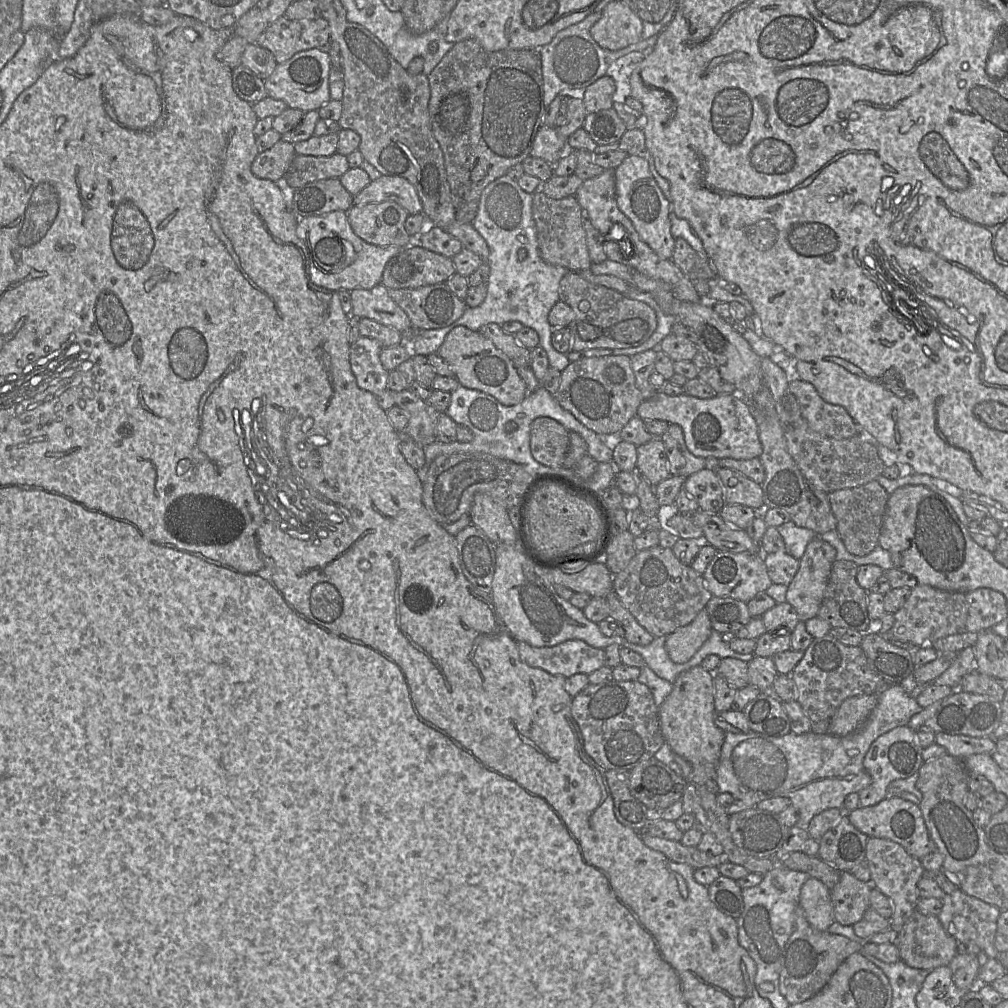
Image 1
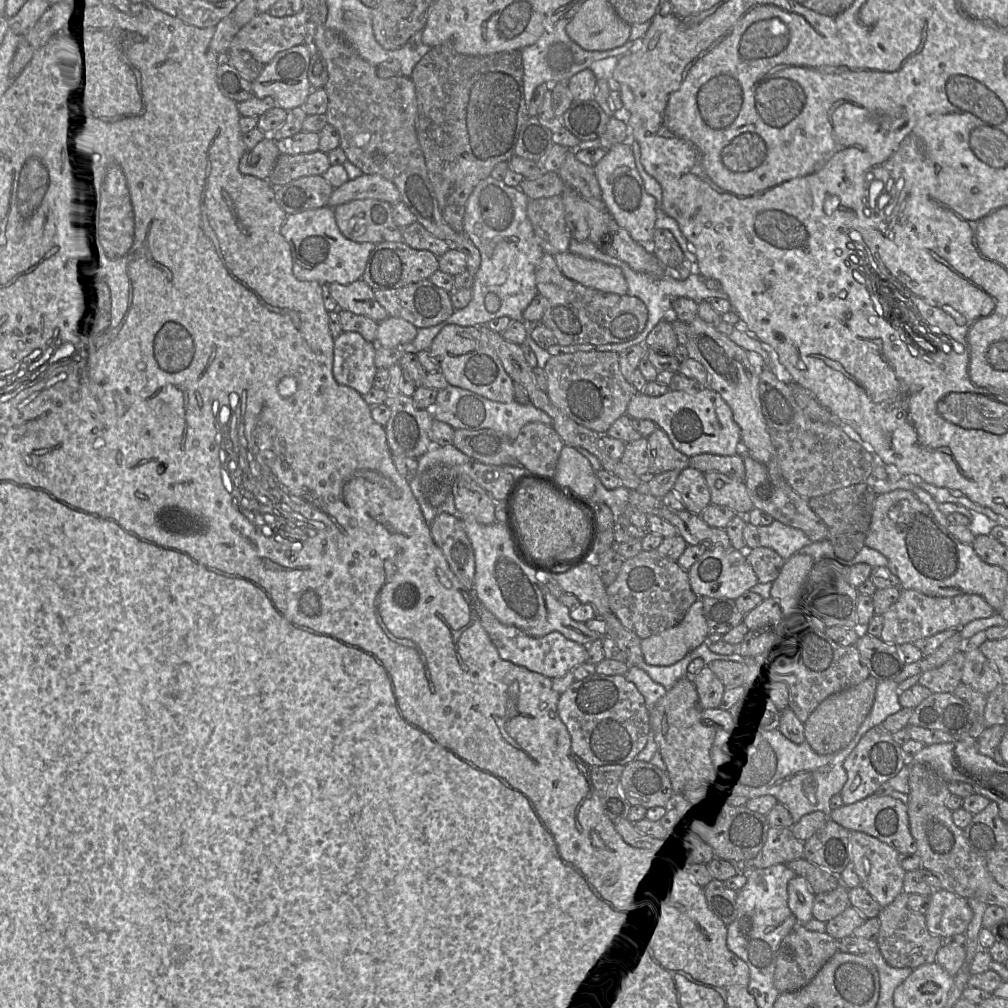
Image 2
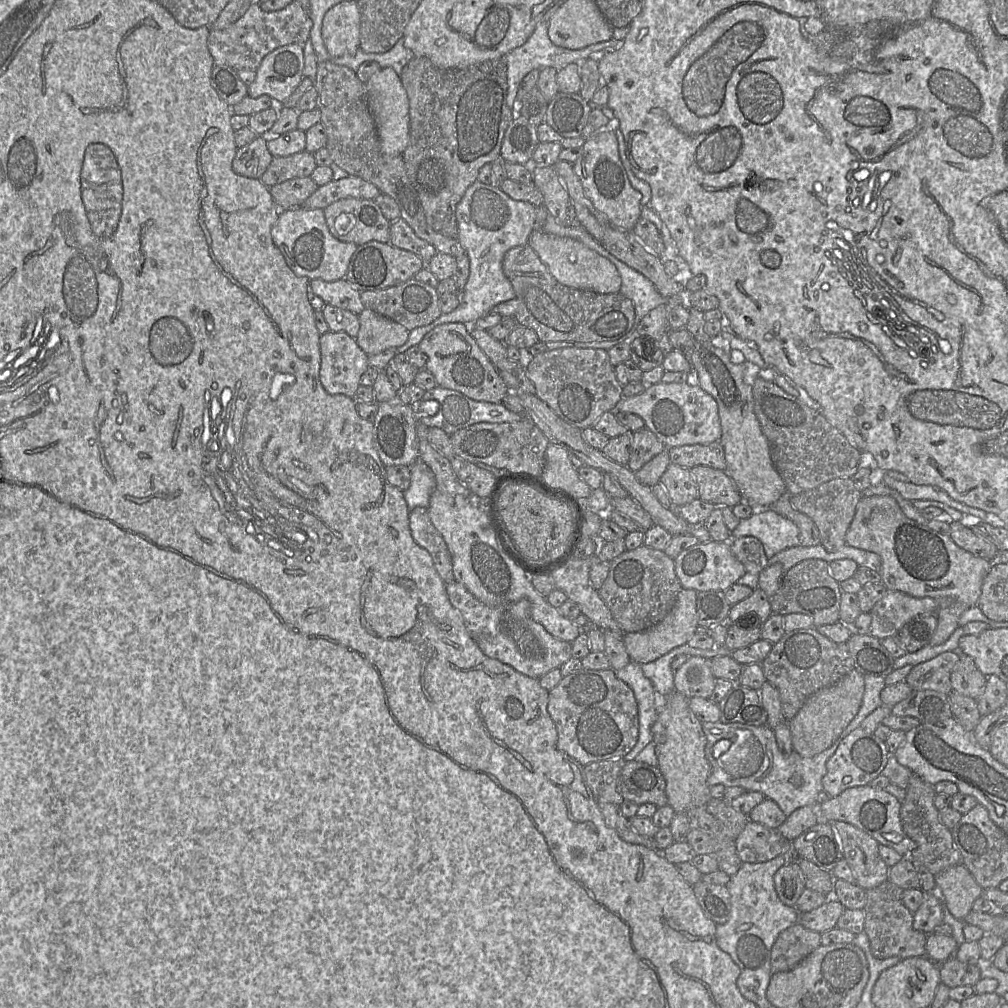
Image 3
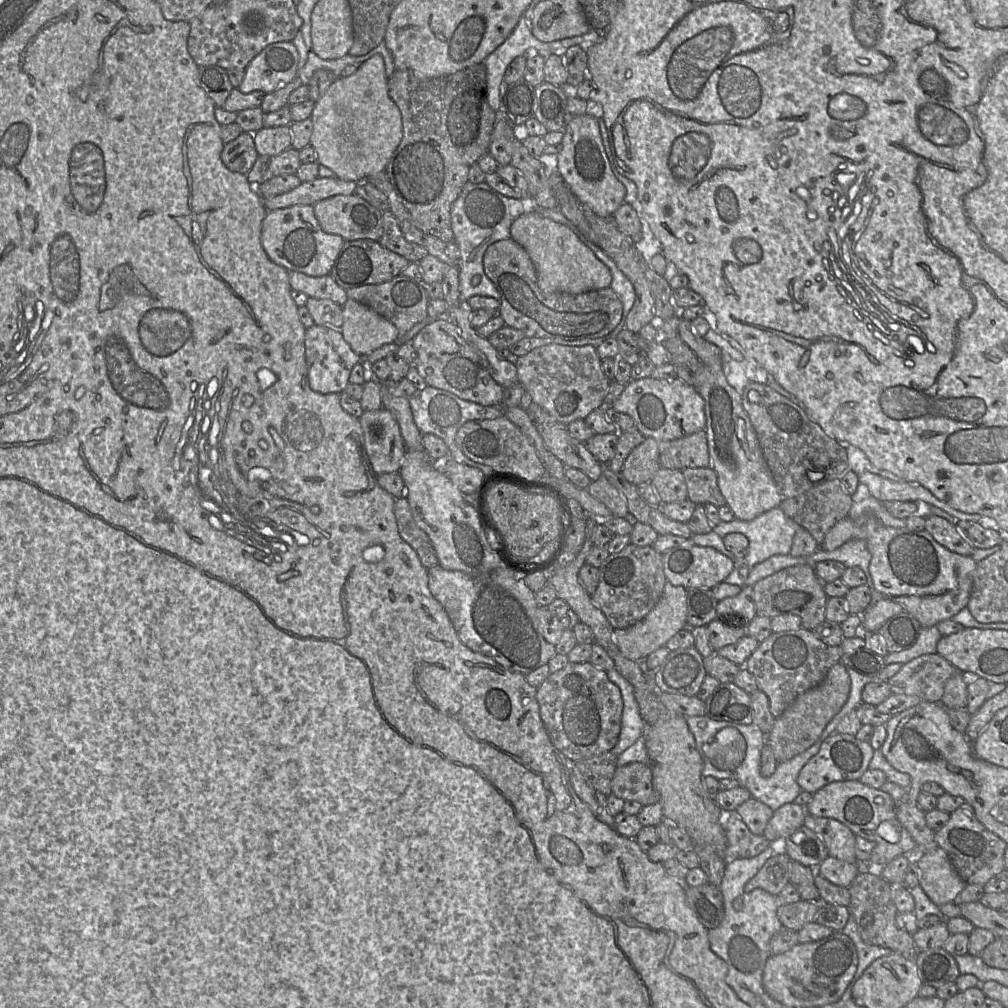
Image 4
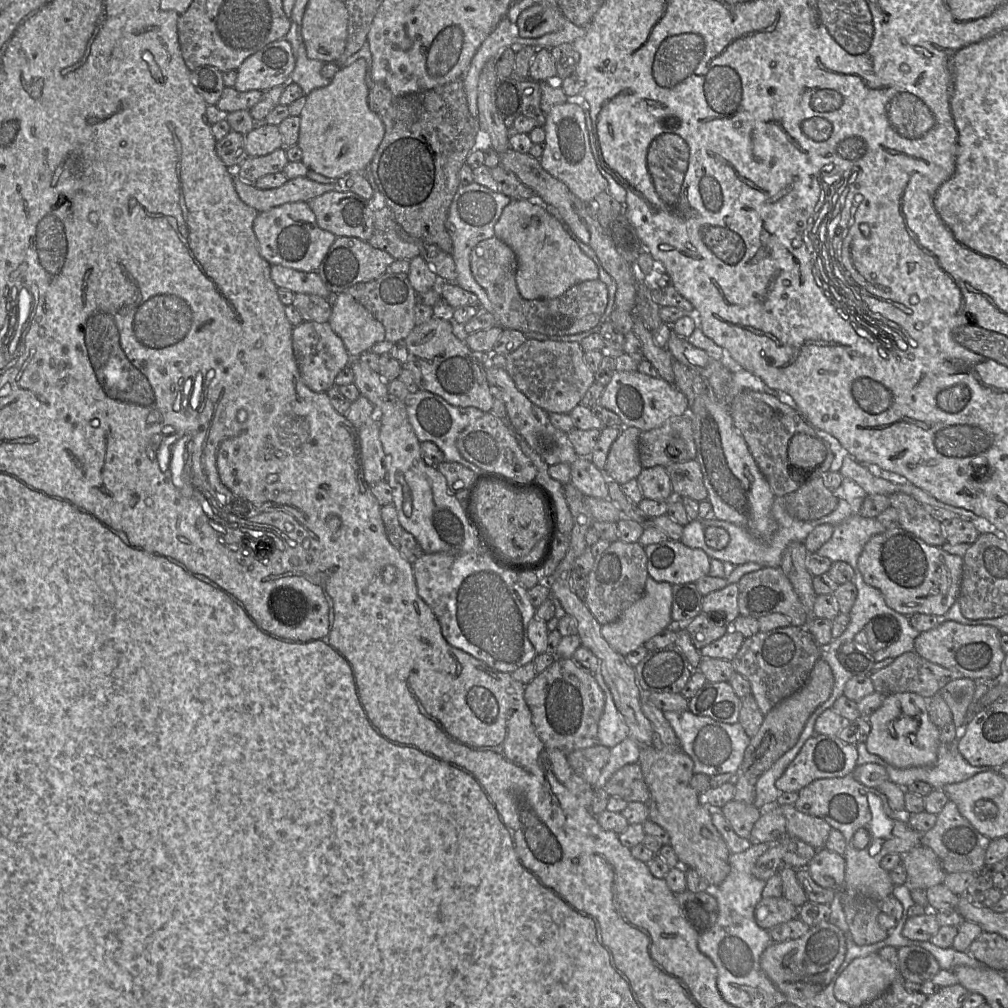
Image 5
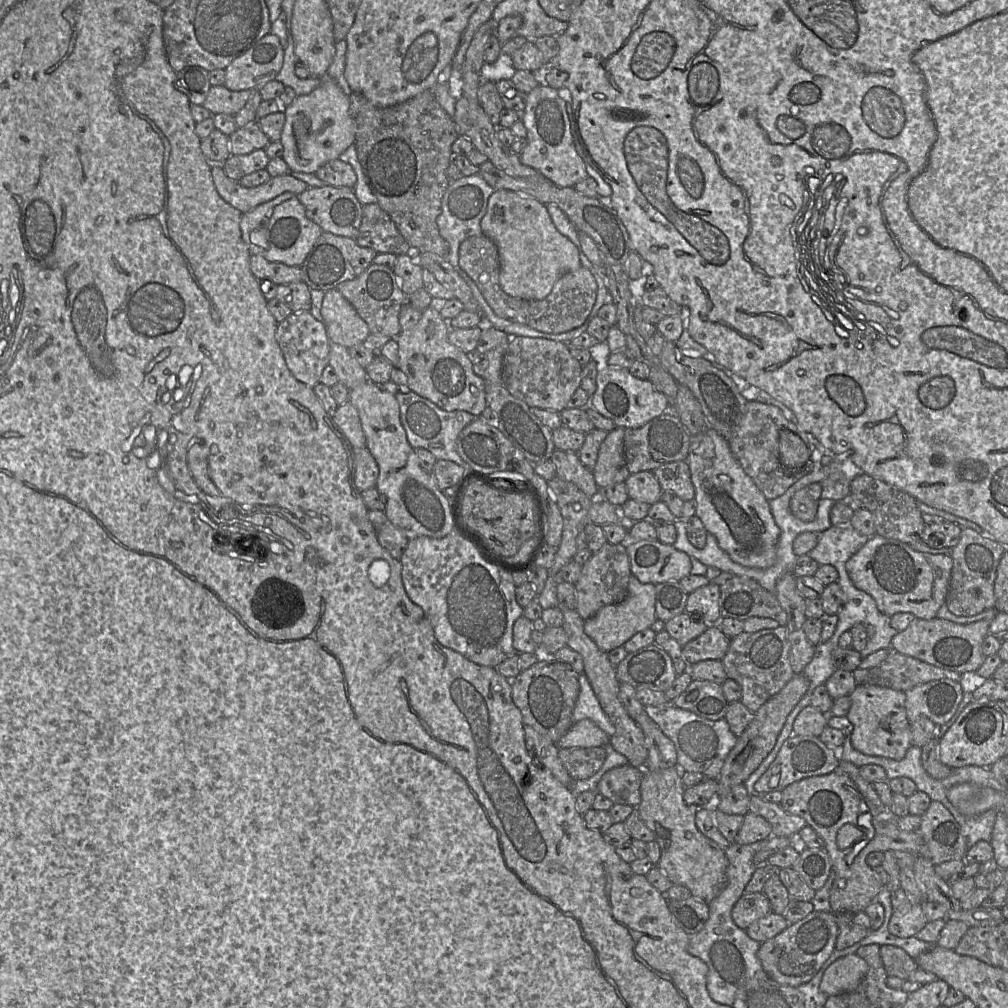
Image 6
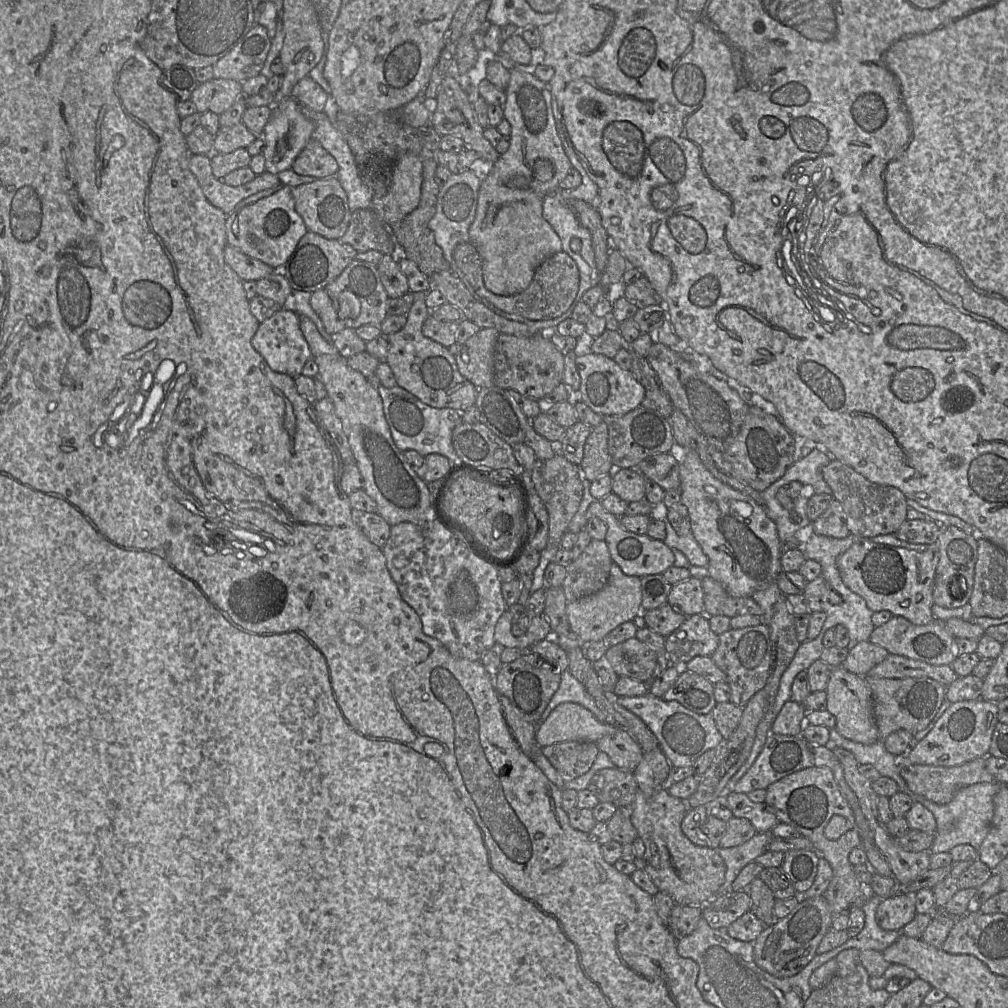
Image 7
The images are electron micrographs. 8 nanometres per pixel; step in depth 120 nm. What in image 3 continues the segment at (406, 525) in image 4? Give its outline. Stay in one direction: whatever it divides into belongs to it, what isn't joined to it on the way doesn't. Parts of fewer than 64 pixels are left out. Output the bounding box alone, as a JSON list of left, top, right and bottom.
[409,507,455,583]

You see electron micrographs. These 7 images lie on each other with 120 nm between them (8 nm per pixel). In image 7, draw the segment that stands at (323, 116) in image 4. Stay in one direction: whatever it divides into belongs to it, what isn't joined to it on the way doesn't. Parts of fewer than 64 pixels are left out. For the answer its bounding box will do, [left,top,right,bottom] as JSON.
[261,96,314,174]

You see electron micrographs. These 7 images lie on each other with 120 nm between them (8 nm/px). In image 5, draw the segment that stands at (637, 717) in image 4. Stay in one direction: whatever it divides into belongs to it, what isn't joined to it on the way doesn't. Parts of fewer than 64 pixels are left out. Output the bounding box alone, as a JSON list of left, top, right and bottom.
[594,672,629,748]

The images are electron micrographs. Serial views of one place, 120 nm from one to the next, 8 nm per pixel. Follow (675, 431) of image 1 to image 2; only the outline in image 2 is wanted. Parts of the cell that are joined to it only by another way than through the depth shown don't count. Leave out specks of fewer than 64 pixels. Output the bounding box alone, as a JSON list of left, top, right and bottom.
[646,428,689,475]

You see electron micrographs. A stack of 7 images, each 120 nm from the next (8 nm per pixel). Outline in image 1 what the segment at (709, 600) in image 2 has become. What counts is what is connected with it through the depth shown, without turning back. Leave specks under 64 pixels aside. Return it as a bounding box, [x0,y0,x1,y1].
[705,596,752,637]

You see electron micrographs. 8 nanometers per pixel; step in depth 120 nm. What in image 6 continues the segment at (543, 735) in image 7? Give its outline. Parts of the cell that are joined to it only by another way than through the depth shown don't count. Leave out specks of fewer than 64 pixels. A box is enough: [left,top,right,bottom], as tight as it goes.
[557,719,610,748]

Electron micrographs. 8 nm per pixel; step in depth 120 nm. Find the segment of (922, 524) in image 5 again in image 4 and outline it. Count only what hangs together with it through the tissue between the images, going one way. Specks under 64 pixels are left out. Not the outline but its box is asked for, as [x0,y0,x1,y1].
[924,515,974,556]

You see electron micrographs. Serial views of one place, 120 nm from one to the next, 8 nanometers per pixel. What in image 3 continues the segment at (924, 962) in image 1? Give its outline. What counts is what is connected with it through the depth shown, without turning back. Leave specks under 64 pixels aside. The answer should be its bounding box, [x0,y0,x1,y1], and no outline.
[864,881,927,959]

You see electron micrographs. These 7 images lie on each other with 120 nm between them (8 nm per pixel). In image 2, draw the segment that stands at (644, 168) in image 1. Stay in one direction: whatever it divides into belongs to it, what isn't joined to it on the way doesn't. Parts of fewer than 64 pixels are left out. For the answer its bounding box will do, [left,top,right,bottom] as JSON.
[594,143,658,247]

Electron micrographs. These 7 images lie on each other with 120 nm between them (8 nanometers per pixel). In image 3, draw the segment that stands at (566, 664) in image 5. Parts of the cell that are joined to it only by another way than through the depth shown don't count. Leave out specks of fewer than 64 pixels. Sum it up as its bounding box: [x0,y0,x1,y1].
[547,669,639,766]

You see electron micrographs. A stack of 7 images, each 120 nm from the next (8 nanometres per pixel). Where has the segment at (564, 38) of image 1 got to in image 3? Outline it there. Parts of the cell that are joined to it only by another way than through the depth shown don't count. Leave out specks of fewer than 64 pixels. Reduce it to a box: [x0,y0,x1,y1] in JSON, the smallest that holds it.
[504,19,622,110]

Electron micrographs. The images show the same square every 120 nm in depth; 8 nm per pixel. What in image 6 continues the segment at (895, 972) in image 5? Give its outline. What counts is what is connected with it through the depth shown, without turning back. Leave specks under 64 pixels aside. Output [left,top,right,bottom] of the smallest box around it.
[820,954,868,996]

